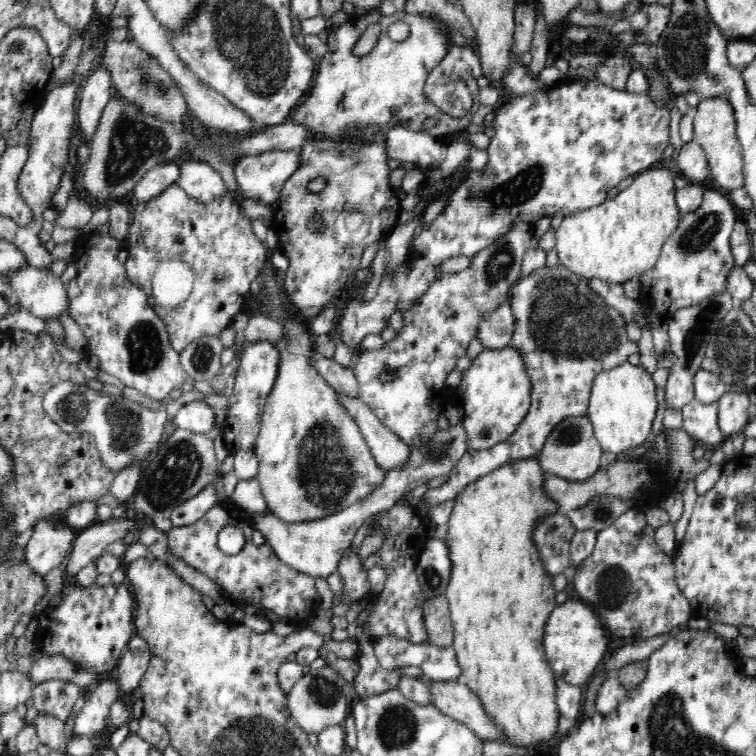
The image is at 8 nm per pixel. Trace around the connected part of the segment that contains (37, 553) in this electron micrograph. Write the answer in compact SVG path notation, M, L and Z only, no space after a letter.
M47 518L38 522L32 530L34 533L25 547L26 564L37 574L46 575L71 553L78 531L50 522Z

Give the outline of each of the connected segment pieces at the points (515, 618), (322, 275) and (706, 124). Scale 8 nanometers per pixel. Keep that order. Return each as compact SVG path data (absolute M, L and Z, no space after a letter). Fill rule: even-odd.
M520 458L514 460L514 464L502 464L498 468L488 472L484 476L478 477L478 480L471 481L467 484L462 492L454 498L454 506L448 522L448 545L450 561L451 561L451 578L449 586L445 591L445 598L449 604L449 611L451 612L451 621L453 624L453 648L458 658L458 665L460 665L461 676L460 680L466 683L477 693L481 703L484 704L485 711L489 716L493 717L501 728L505 729L505 736L508 736L509 742L514 746L523 746L529 749L534 754L539 754L537 751L548 742L552 740L556 733L558 733L558 718L559 710L556 704L556 678L555 674L548 663L545 649L543 646L544 626L546 626L547 617L550 612L557 606L555 597L558 590L553 584L554 578L545 571L545 566L542 565L540 555L538 555L538 548L534 545L534 528L538 526L540 520L544 520L546 516L552 516L560 512L557 507L557 501L553 500L549 493L545 492L545 476L546 472L541 467L539 462L534 460L526 460Z
M398 11L398 14L381 16L379 23L382 31L375 48L366 57L354 56L353 50L366 28L370 26L370 18L372 16L367 16L367 14L352 15L340 26L328 30L328 52L322 58L320 66L316 68L318 74L314 78L312 90L310 90L308 96L305 96L300 107L292 112L292 123L306 125L308 134L306 142L302 144L302 148L298 151L299 168L283 185L276 202L278 208L273 210L270 228L276 233L282 248L284 248L284 253L289 259L289 267L282 275L281 280L281 283L284 283L282 301L286 303L286 307L290 309L291 314L305 325L328 306L328 302L332 300L336 290L344 287L348 276L355 274L356 269L353 269L352 266L354 266L354 262L360 260L368 245L376 240L381 242L399 224L398 218L400 218L403 209L396 190L390 186L391 171L387 165L390 158L385 147L386 132L391 128L402 127L414 129L414 132L427 132L442 139L452 133L465 131L466 127L473 122L473 115L482 105L479 100L480 90L477 79L474 78L466 81L473 99L473 106L471 113L464 117L452 118L442 113L440 108L426 99L424 86L427 78L430 72L437 68L438 64L448 55L452 46L442 32L442 28L446 25L442 22L442 19L435 18L432 13L429 15L424 13L414 15L407 12L402 14L400 11ZM396 18L403 18L402 22L406 22L410 27L410 36L402 42L394 42L387 34L388 26L392 22L396 22ZM429 118L436 119L435 127L426 128L426 124L423 124ZM314 178L322 178L322 191L320 193L308 191L308 184ZM350 210L360 210L364 214L363 218L370 220L368 235L360 243L340 244L340 242L334 241L334 236L332 237L331 230L334 226L334 218L340 214L340 211L350 212ZM314 215L320 215L324 219L324 230L312 232L308 228L308 219Z
M701 99L693 125L693 138L705 152L710 178L714 180L717 189L727 193L744 187L742 145L736 135L734 110L730 102L720 99Z

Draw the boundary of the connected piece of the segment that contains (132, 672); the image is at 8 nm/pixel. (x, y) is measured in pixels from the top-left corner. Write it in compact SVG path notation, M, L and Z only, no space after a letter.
M134 634L120 658L116 677L116 683L124 699L129 700L134 688L139 686L151 659L149 644L141 636Z

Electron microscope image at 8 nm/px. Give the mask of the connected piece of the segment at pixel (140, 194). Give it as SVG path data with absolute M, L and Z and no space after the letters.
M177 161L156 165L135 185L134 198L139 203L156 198L172 184L177 184L178 180L180 180L180 165Z

